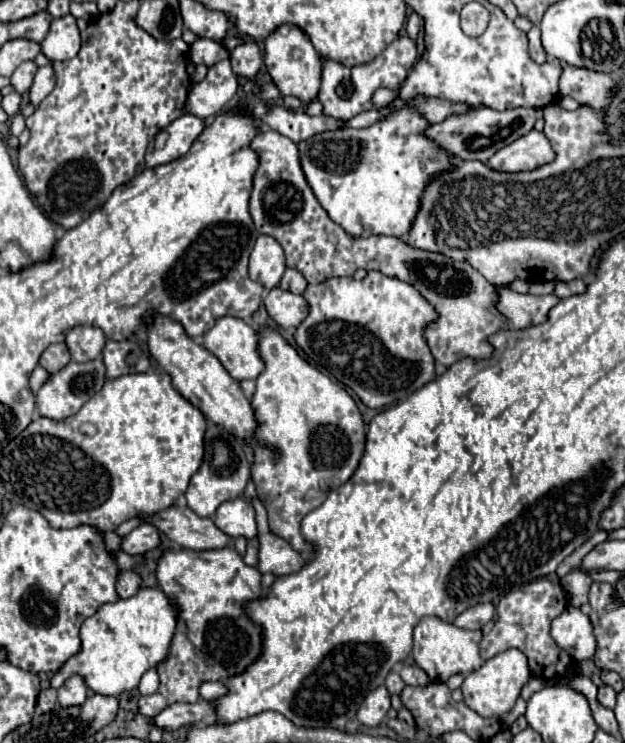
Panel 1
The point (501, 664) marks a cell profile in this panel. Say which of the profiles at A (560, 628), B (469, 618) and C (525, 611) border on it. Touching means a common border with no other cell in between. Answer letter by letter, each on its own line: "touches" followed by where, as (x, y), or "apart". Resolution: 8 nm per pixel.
A: apart
B: apart
C: touches (519, 650)

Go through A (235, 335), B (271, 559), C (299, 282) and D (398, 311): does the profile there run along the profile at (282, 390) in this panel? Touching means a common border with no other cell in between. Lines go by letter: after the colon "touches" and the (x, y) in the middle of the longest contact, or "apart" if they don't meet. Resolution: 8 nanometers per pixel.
A: touches (260, 356)
B: touches (268, 524)
C: apart
D: touches (306, 358)

